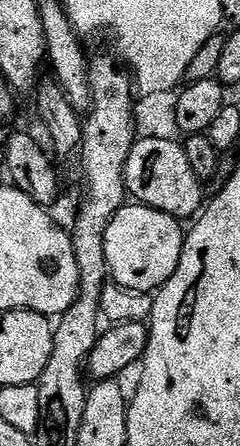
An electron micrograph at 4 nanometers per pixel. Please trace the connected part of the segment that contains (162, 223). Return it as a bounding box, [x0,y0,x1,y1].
[106,205,186,293]

